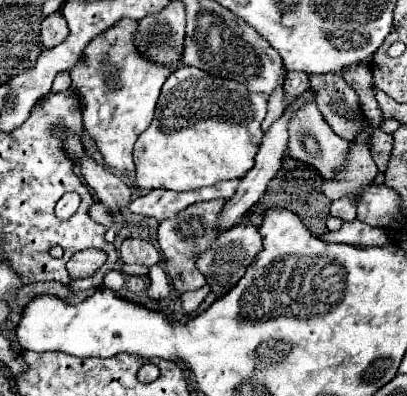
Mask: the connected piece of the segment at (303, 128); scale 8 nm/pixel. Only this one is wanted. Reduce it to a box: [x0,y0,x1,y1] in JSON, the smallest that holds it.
[288,102,348,178]

